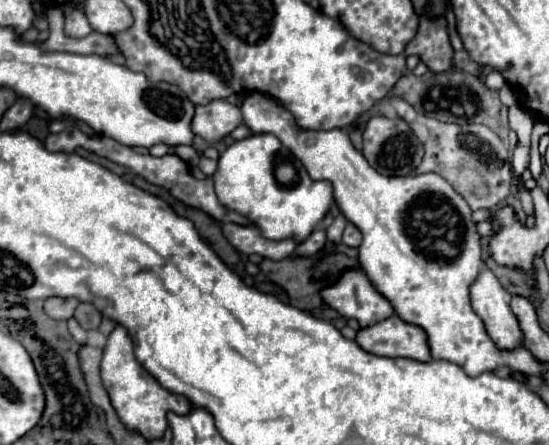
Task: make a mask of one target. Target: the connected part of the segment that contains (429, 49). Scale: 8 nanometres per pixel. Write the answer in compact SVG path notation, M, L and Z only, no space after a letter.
M421 16L419 32L411 44L405 48L405 56L419 56L421 62L425 62L433 72L445 72L451 68L453 60L453 46L449 42L447 34L447 22L445 18L429 20Z

